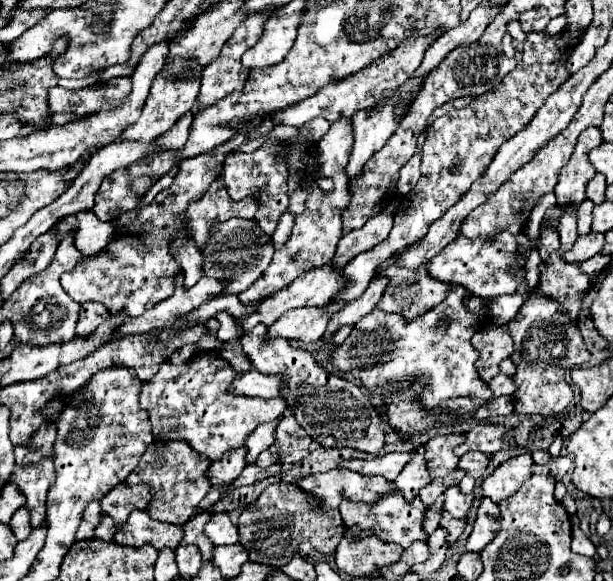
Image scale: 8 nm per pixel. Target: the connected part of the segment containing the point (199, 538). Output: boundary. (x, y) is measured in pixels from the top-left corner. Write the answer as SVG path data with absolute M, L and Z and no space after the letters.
M203 512L203 514L195 514L195 518L191 518L189 522L183 524L185 536L183 536L183 544L193 544L199 548L203 562L211 562L213 560L213 544L211 540L205 536L203 528L205 524L211 520L211 512Z

